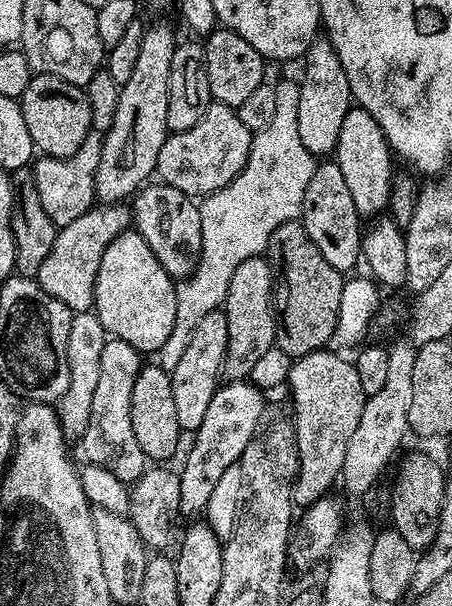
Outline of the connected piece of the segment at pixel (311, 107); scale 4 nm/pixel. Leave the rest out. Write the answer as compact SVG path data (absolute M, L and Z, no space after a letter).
M318 37L309 45L307 53L302 57L303 63L304 76L298 79L298 137L302 137L302 145L306 145L310 154L328 157L338 145L342 120L354 106L350 81L346 81L346 69L342 69L342 61L338 61L338 53L327 37Z

